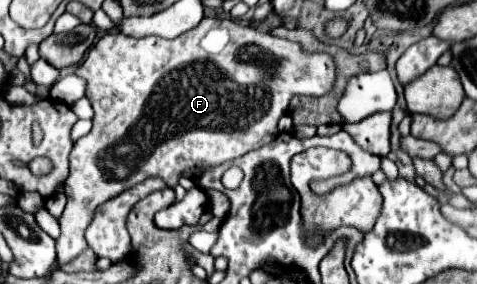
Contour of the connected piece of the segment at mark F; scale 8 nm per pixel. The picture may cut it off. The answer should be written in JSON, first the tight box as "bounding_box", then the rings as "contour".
{"bounding_box":[59,17,335,265],"contour":[[[205,17],[195,29],[173,41],[163,37],[133,39],[113,31],[97,41],[75,73],[87,81],[87,99],[93,107],[93,129],[75,141],[69,155],[69,177],[64,183],[67,204],[59,217],[59,265],[69,263],[87,247],[83,233],[95,207],[109,197],[131,189],[147,177],[161,177],[169,187],[175,187],[183,175],[199,177],[209,165],[233,161],[273,141],[279,135],[273,133],[273,125],[287,113],[293,95],[319,97],[331,91],[335,61],[325,53],[303,53],[297,43],[273,37],[269,31],[245,27],[231,19]]]}

